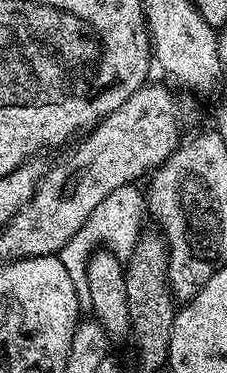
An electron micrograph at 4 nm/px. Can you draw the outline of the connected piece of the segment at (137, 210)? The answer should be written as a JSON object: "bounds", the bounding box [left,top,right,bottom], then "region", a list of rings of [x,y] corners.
{"bounds":[57,183,146,305],"region":[[[125,183],[120,189],[112,189],[96,209],[92,209],[92,217],[80,225],[80,233],[68,241],[62,250],[58,252],[57,257],[68,269],[68,277],[72,277],[72,285],[76,285],[76,297],[79,304],[86,305],[90,302],[90,293],[88,291],[88,261],[90,256],[99,249],[105,249],[114,254],[123,261],[132,257],[132,249],[138,243],[138,237],[144,230],[142,224],[142,215],[144,219],[144,208],[146,197],[141,186],[133,183]]]}

